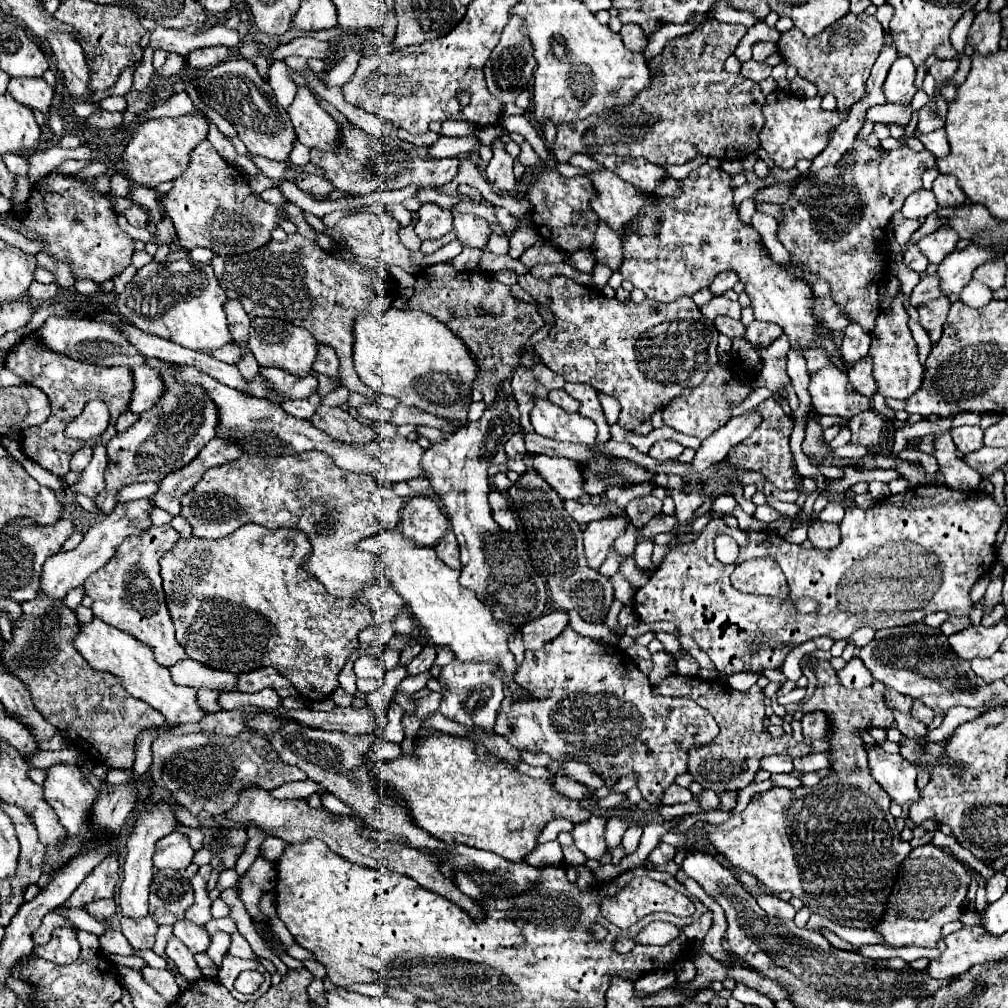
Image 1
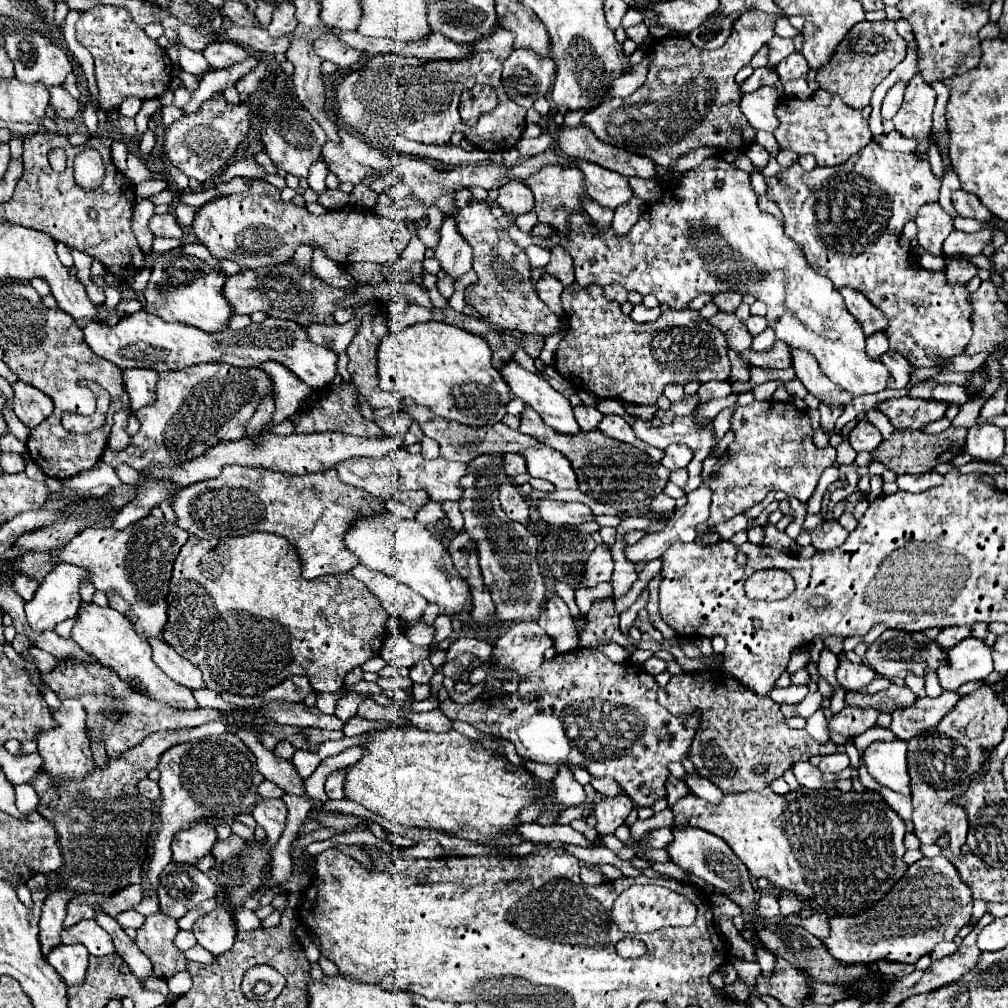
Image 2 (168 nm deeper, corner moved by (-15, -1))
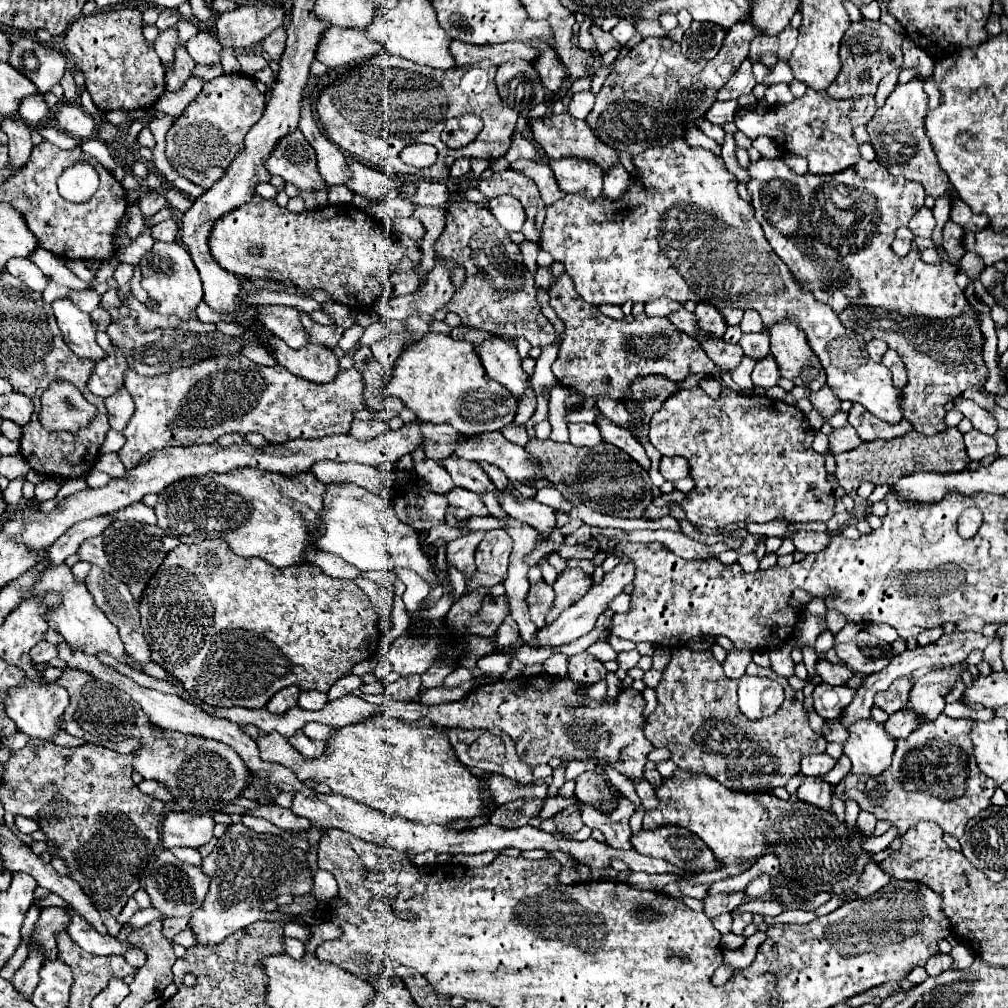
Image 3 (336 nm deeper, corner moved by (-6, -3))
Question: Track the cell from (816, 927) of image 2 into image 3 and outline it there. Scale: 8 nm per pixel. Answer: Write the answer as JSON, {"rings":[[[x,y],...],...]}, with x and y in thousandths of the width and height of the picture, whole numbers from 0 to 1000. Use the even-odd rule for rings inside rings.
{"rings":[[[750,925],[748,929],[740,931],[738,938],[734,938],[734,942],[718,942],[718,954],[726,956],[728,960],[742,960],[752,944],[752,938],[758,935],[758,925]]]}

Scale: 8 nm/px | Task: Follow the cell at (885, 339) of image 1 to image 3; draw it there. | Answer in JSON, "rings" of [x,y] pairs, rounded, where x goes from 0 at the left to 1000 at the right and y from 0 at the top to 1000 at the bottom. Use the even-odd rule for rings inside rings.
{"rings":[[[950,393],[950,395],[946,395],[946,401],[948,401],[948,407],[952,407],[964,419],[964,423],[968,427],[972,427],[976,431],[986,431],[990,427],[988,415],[980,407],[972,405],[968,399],[956,397],[954,393]]]}

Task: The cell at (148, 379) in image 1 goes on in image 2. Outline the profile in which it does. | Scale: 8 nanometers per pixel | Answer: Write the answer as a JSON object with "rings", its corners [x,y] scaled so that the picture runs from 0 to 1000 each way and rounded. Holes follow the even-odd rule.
{"rings":[[[122,367],[122,377],[126,383],[126,391],[130,395],[130,405],[136,409],[142,403],[150,403],[154,399],[154,383],[158,371],[154,367]]]}

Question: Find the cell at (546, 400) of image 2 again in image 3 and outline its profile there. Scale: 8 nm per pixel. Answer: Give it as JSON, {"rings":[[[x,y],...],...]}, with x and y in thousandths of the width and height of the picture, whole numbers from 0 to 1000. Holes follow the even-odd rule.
{"rings":[[[486,335],[474,341],[470,347],[478,357],[482,371],[516,395],[522,385],[524,371],[518,367],[518,357],[512,343],[498,335]]]}

